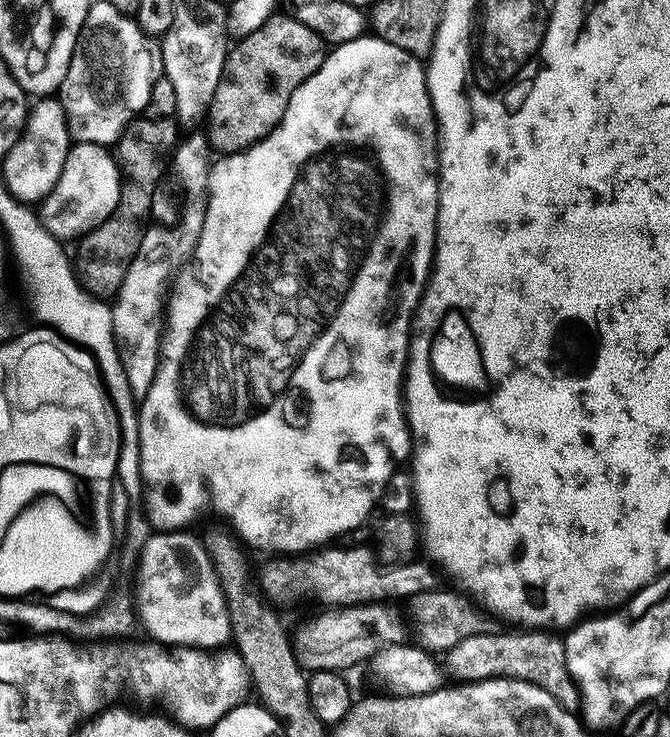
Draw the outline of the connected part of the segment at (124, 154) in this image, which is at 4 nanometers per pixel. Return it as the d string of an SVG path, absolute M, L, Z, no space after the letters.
M137 118L129 124L127 131L120 136L115 145L114 152L118 157L122 183L120 185L120 197L118 206L106 222L102 222L94 231L88 232L79 241L76 256L74 252L74 267L76 275L80 277L80 283L91 296L101 298L115 297L117 290L122 286L122 278L126 278L126 270L130 270L130 262L134 262L134 254L138 254L138 246L142 246L145 228L149 227L148 215L152 212L152 203L156 200L156 191L160 188L160 179L164 171L169 171L170 161L176 151L178 135L177 125L172 120L150 120Z

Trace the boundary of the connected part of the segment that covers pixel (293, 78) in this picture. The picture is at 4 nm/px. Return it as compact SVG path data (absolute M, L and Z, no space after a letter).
M277 14L270 17L265 24L258 26L254 34L239 37L229 47L228 57L224 63L224 73L218 82L218 90L214 90L214 102L208 109L206 135L213 149L220 154L244 152L251 144L257 144L263 136L268 136L278 126L282 114L286 114L286 106L290 106L290 94L310 78L322 66L326 58L324 39L310 26L302 26L292 16Z

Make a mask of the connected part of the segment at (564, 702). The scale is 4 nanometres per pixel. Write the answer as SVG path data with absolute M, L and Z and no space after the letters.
M502 630L497 634L488 632L474 638L466 638L446 653L447 671L451 675L453 672L457 681L464 682L473 675L472 656L492 656L491 675L493 677L505 676L515 680L525 680L534 686L542 686L542 690L546 690L546 694L554 694L556 701L565 710L576 712L581 707L580 691L566 666L566 650L563 639L552 630L512 631L516 632L503 632Z

